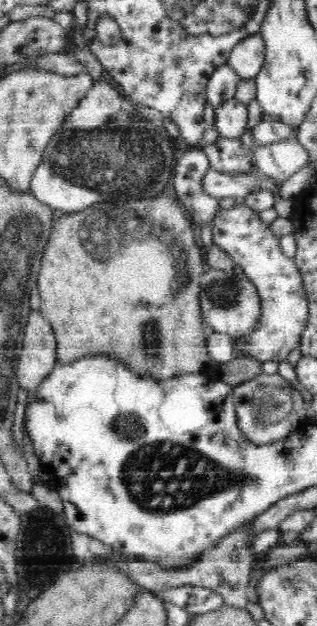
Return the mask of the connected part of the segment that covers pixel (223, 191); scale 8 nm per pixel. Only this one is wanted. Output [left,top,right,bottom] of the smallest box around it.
[202,168,277,202]

